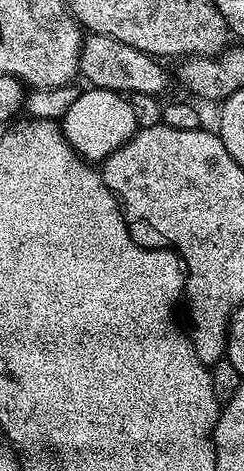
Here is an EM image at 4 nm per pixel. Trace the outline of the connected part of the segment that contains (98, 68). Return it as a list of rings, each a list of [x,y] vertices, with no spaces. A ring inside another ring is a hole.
[[[92,34],[84,37],[81,46],[81,67],[79,69],[80,79],[86,85],[102,88],[103,90],[111,90],[112,92],[120,92],[122,94],[130,94],[134,92],[137,96],[157,96],[160,92],[165,92],[169,88],[169,80],[171,84],[171,76],[165,73],[165,68],[160,59],[156,56],[149,56],[143,50],[135,50],[135,46],[127,46],[127,42],[119,42],[119,38],[111,38],[110,36],[95,36]]]

